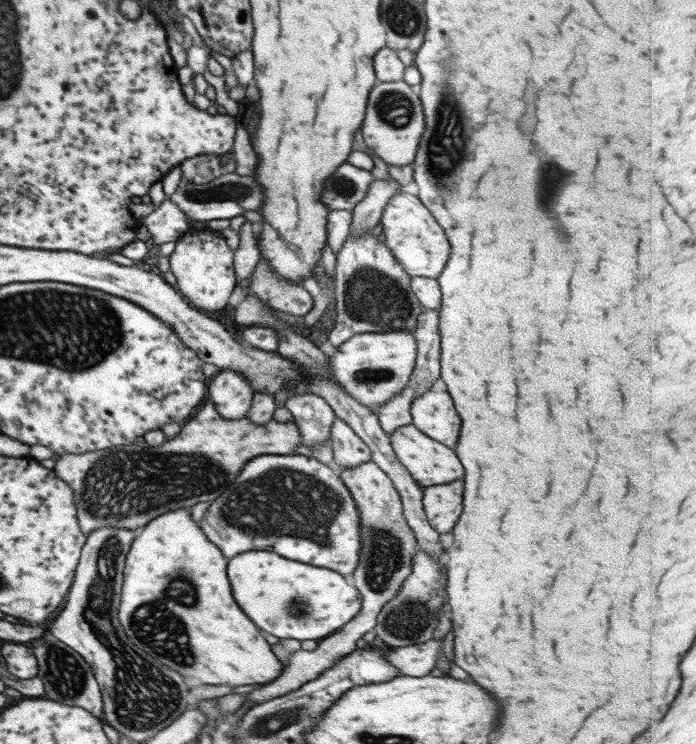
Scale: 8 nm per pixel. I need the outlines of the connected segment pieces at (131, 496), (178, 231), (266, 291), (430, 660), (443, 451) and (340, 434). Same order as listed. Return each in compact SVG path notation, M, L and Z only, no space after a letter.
M206 400L178 435L158 447L135 442L84 454L63 454L52 469L60 481L73 488L78 522L87 536L90 531L102 527L135 530L165 512L216 500L236 480L249 460L262 455L292 455L300 444L301 434L294 420L284 423L272 418L261 425L251 423L248 417L226 420L217 415L216 406Z
M164 199L155 211L143 217L143 232L155 244L177 242L190 231L185 212L170 199Z
M260 259L251 274L249 292L272 309L302 318L314 306L312 296L300 283L291 283L275 273L268 259Z
M428 639L426 642L398 647L386 653L387 659L404 676L426 676L435 668L435 661L442 652L442 639Z
M412 423L392 431L389 439L399 461L421 487L448 484L460 478L464 479L464 468L454 450L426 436Z
M335 417L329 436L336 462L336 471L352 470L372 458L370 447L341 418Z

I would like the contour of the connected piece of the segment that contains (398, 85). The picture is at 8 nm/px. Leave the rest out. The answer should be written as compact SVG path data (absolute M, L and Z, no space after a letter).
M406 81L378 82L372 87L361 126L364 142L389 166L406 166L415 159L426 120L418 91Z

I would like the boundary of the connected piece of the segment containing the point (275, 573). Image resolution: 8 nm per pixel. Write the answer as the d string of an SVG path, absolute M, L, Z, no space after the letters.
M244 552L228 561L227 576L233 597L240 609L254 622L260 630L279 639L296 639L320 641L324 637L338 632L348 621L351 621L361 606L361 594L352 585L349 577L334 572L329 568L320 568L312 564L286 560L274 552Z

